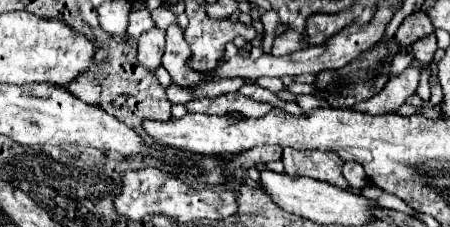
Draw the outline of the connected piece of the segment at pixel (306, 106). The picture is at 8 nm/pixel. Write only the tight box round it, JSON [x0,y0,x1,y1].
[294,95,324,111]

